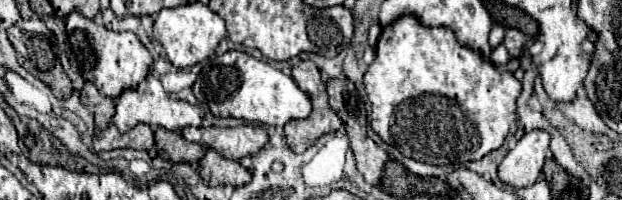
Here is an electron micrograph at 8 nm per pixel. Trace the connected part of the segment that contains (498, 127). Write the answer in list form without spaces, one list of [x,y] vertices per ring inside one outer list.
[[[402,16],[398,18],[394,24],[386,26],[386,30],[382,30],[380,34],[380,40],[376,44],[376,58],[374,62],[368,66],[366,74],[364,74],[364,88],[366,88],[366,94],[368,94],[368,100],[372,104],[372,114],[370,114],[370,126],[374,128],[374,132],[394,148],[398,148],[404,156],[410,156],[418,162],[426,162],[426,164],[434,164],[434,166],[458,166],[462,162],[468,162],[468,160],[480,160],[482,156],[486,156],[488,152],[496,150],[502,146],[504,138],[508,136],[510,132],[510,124],[516,122],[516,98],[520,96],[520,90],[522,90],[522,84],[510,74],[510,72],[500,72],[488,58],[484,58],[482,54],[466,48],[466,46],[460,46],[456,42],[456,36],[452,30],[444,28],[444,26],[438,26],[438,28],[428,28],[428,26],[422,26],[414,16]]]

